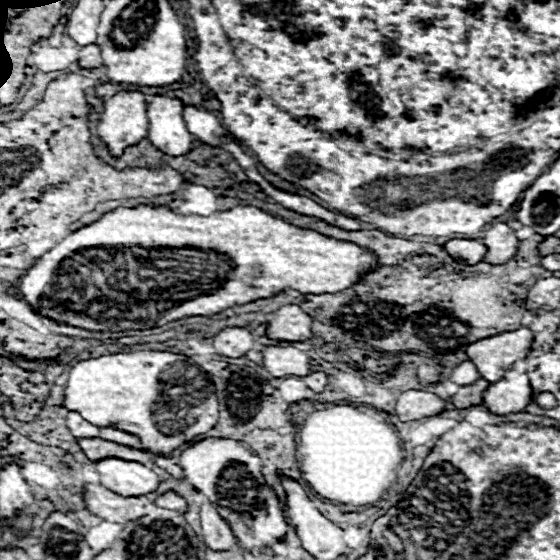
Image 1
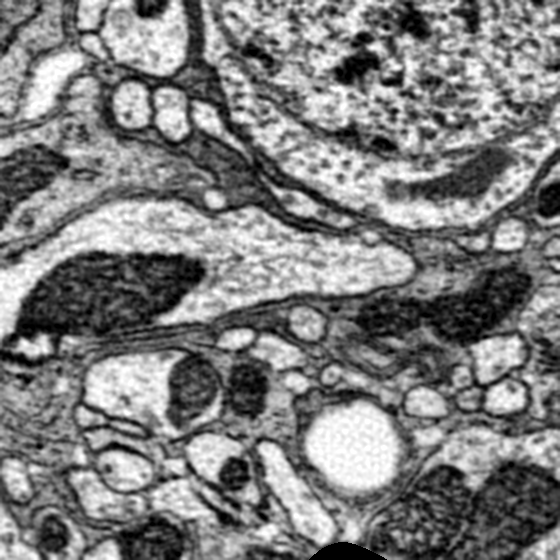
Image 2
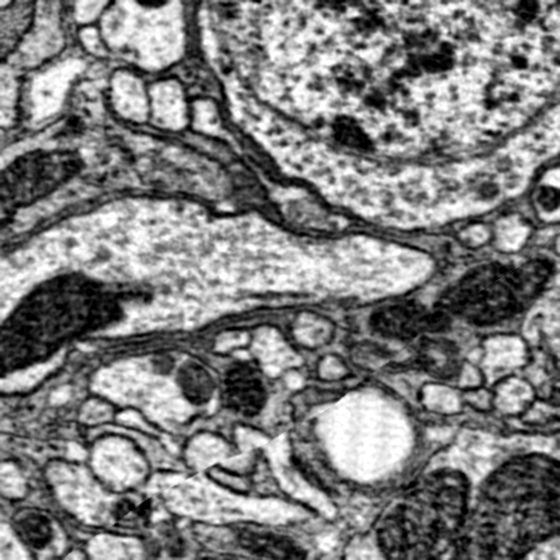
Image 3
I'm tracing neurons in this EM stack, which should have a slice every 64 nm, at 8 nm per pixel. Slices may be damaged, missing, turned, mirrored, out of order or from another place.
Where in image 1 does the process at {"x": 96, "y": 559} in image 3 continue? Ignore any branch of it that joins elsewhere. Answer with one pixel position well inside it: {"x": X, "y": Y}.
{"x": 155, "y": 559}

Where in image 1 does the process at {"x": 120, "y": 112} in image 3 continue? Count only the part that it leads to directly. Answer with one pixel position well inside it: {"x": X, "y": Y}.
{"x": 124, "y": 124}

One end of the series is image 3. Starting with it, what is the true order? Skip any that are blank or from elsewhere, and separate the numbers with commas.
3, 2, 1

